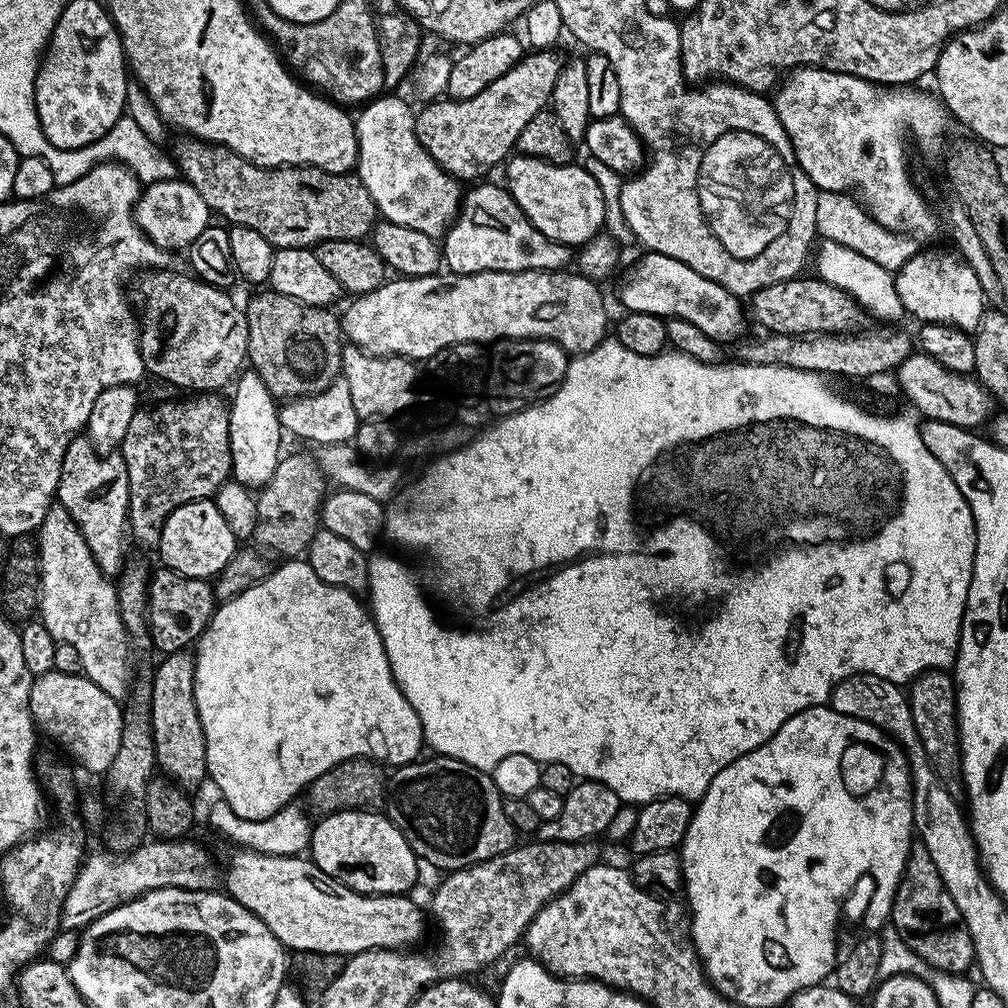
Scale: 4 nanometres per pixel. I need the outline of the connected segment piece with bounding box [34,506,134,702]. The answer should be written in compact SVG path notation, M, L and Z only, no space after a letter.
M53 506L48 509L42 526L35 533L36 549L40 555L40 607L38 616L44 619L44 628L53 636L56 644L69 644L78 650L80 672L100 686L102 690L116 701L123 701L131 693L134 683L132 676L132 652L134 645L128 638L128 631L122 622L122 614L118 606L115 583L94 562L94 554L90 554L90 546L86 546L86 538L78 530L78 526L70 518L66 509Z

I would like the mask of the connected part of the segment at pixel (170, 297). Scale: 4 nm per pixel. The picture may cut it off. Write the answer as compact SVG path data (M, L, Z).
M148 270L143 273L144 276L140 280L140 296L144 299L144 313L141 311L138 316L138 327L140 329L140 353L142 354L142 362L144 363L145 373L149 377L157 376L160 380L165 380L168 384L173 384L176 388L189 388L192 394L212 394L216 388L224 388L233 383L234 377L245 367L248 358L248 323L244 317L244 308L236 305L227 295L225 289L215 288L213 284L197 278L195 275L187 274L183 276L180 272L172 272L173 270Z

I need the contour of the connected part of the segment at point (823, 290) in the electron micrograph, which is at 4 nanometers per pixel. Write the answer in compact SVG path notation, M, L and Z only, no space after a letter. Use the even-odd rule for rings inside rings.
M804 274L795 280L783 280L753 292L750 297L750 316L769 333L777 332L787 336L817 336L819 332L847 334L865 327L865 309L856 297L830 286L830 282L812 274Z

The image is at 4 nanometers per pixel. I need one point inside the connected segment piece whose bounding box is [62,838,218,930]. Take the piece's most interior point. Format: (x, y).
(106, 880)

